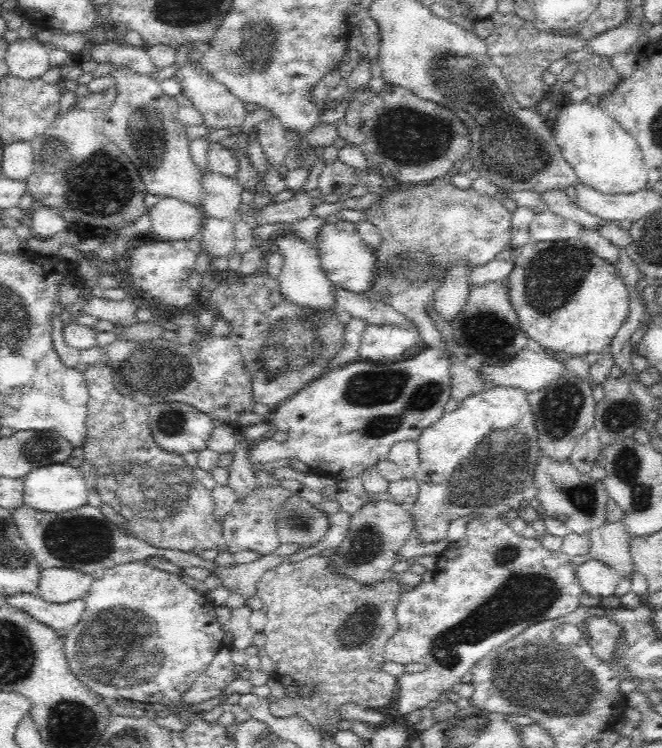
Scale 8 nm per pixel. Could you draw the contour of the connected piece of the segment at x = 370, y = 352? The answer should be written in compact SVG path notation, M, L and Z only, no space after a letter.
M368 325L362 334L359 355L364 360L401 361L420 343L420 334L400 325Z

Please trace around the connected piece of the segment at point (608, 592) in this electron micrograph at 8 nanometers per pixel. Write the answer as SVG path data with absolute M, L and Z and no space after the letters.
M592 559L575 567L578 584L583 594L600 599L613 596L621 582L621 576L602 561Z

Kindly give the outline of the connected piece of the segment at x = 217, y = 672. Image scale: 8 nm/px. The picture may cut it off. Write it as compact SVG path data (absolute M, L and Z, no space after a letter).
M222 645L216 652L212 664L196 678L193 685L182 695L181 700L185 704L200 704L210 698L216 698L222 694L226 686L239 675L234 672L233 650L230 645Z

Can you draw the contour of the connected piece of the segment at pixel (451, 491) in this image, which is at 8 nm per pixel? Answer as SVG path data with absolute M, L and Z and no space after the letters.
M487 386L482 392L464 399L456 410L444 411L435 423L422 431L417 440L420 464L415 474L419 494L416 502L409 507L421 541L447 539L450 522L473 512L509 517L513 509L525 504L522 492L533 484L536 462L543 455L537 443L536 419L527 396L521 388Z

